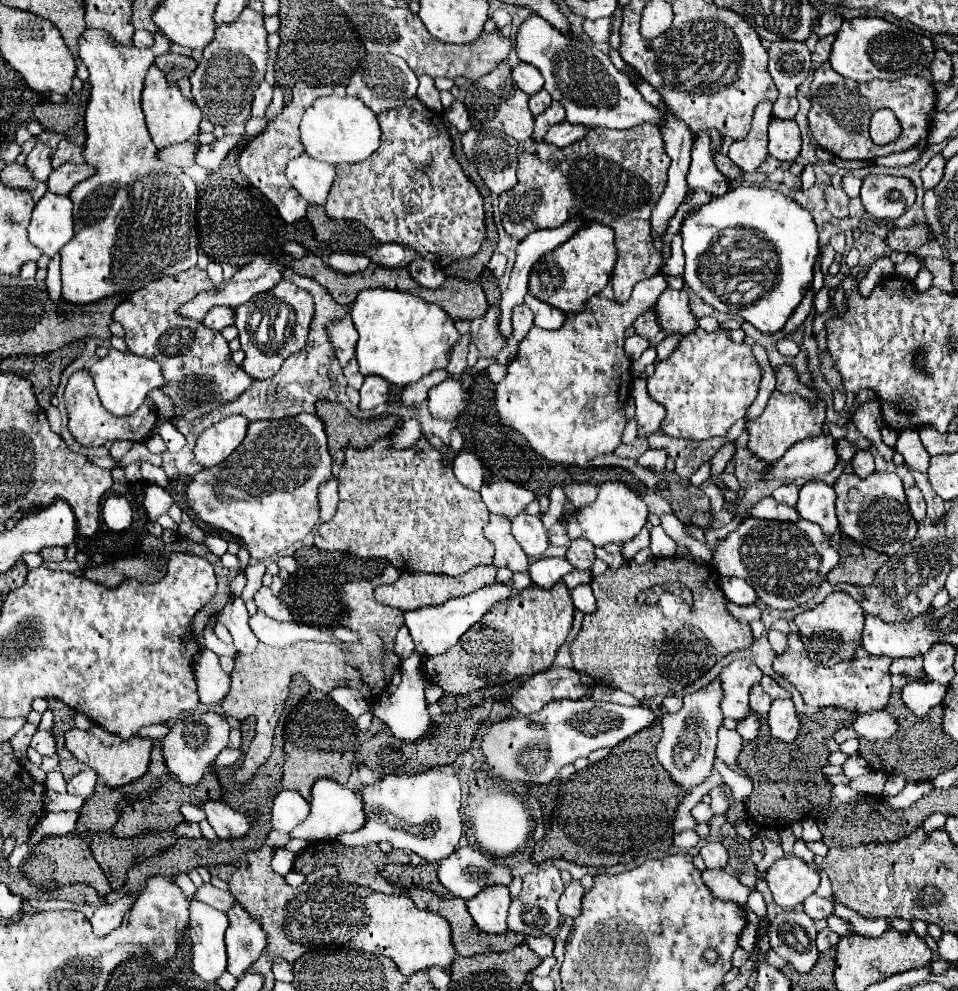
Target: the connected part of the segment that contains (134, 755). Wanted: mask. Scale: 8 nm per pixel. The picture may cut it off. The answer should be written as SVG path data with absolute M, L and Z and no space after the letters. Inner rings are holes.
M93 727L91 731L81 731L81 729L67 731L65 747L77 757L79 763L97 771L101 783L105 783L107 787L121 787L121 785L127 785L127 783L143 777L143 773L147 771L147 765L149 765L149 753L151 753L153 741L141 739L141 737L125 741L119 735L113 735L103 727Z

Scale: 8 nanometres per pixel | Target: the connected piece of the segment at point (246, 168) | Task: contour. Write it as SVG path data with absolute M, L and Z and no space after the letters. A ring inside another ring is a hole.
M295 83L295 87L291 89L291 99L285 103L283 113L269 123L239 155L237 163L243 171L243 175L247 177L247 181L251 183L251 187L255 187L263 197L267 197L275 211L278 211L280 217L283 217L285 223L295 223L299 219L306 217L309 204L293 187L291 183L285 179L285 167L289 163L289 159L295 159L303 153L303 145L299 141L299 121L301 121L305 109L317 99L331 95L334 91L333 85L320 85L319 87L307 87L307 83Z

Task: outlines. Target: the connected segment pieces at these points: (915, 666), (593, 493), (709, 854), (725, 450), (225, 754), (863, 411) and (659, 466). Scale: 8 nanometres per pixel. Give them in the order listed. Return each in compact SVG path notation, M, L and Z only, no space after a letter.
M917 653L913 657L899 657L899 659L893 659L893 663L890 666L891 675L897 675L897 673L903 673L903 675L909 675L911 679L915 681L921 681L921 683L929 683L929 677L925 675L923 671L923 655Z
M571 483L571 485L563 485L563 491L567 495L567 499L575 505L575 507L583 507L587 503L593 503L597 497L597 485L589 485L589 483Z
M705 841L699 855L703 857L707 869L723 869L727 865L727 851L721 841Z
M734 442L726 443L711 459L710 478L718 487L725 486L720 480L719 475L724 471L728 462L731 460L735 453Z
M225 747L223 751L221 751L221 755L217 755L217 759L215 759L215 767L231 767L231 765L235 765L239 759L241 759L241 755L243 755L243 751L241 749L231 749L231 747Z
M869 399L869 401L861 403L861 405L855 409L855 413L851 415L851 423L857 427L857 431L859 431L865 439L871 441L871 445L877 447L877 451L881 453L881 457L883 457L885 461L891 461L891 457L893 457L895 451L893 451L891 447L887 447L887 445L883 443L883 439L881 439L881 429L879 429L879 425L877 425L879 415L881 415L879 401L877 401L877 399Z
M647 449L645 453L641 453L637 457L637 463L643 465L643 467L651 467L655 471L663 471L665 459L667 459L667 453L663 449Z

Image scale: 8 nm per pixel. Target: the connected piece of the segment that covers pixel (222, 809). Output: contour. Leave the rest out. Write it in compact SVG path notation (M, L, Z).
M203 801L201 809L219 839L241 837L249 831L249 821L245 819L245 815L231 809L225 801Z

